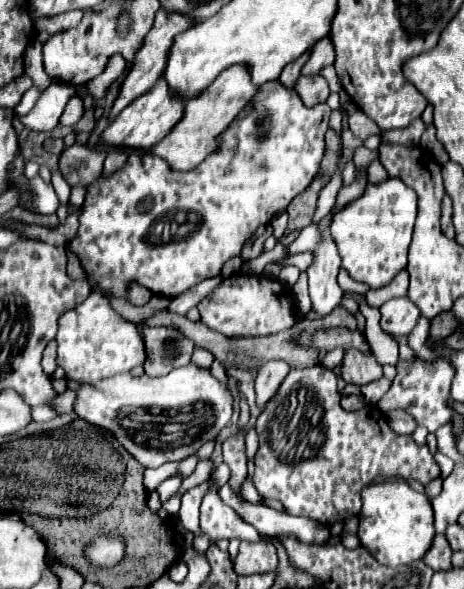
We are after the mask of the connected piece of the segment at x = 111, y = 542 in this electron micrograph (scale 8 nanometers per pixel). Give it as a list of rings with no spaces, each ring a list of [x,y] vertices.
[[[101,536],[87,548],[87,558],[93,566],[115,566],[123,556],[123,540],[117,536]]]

